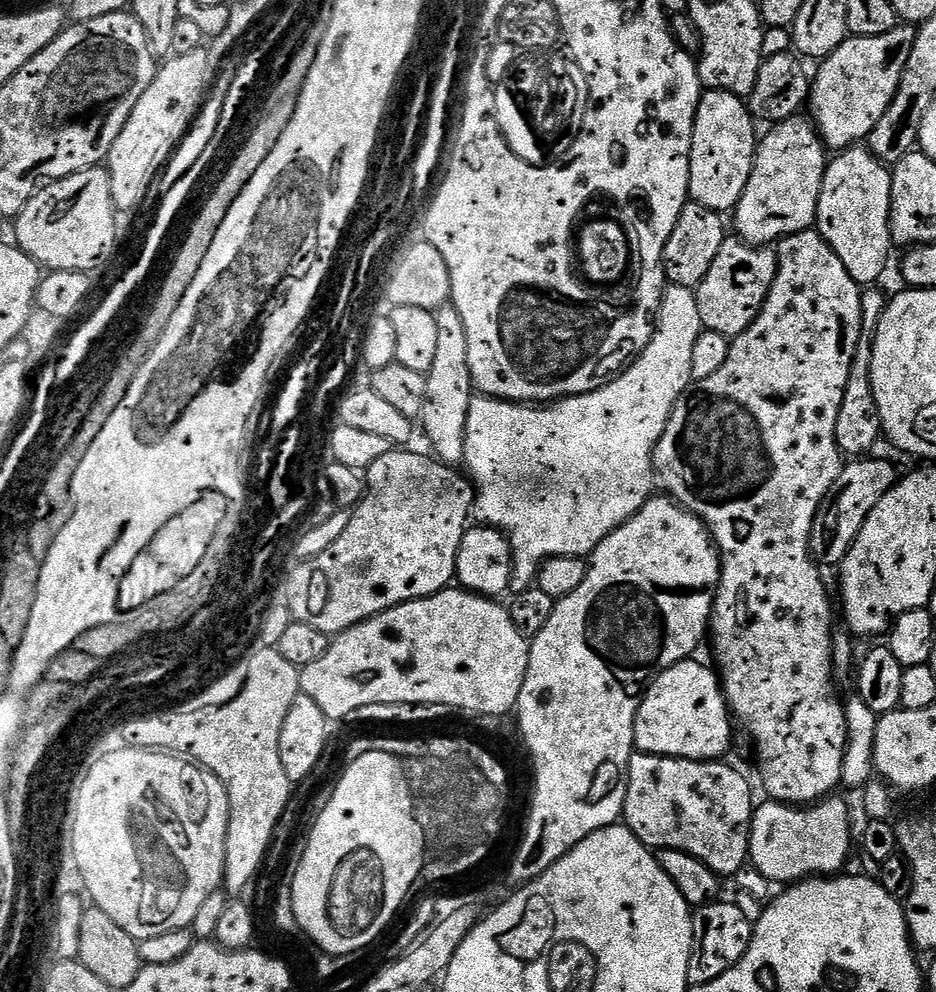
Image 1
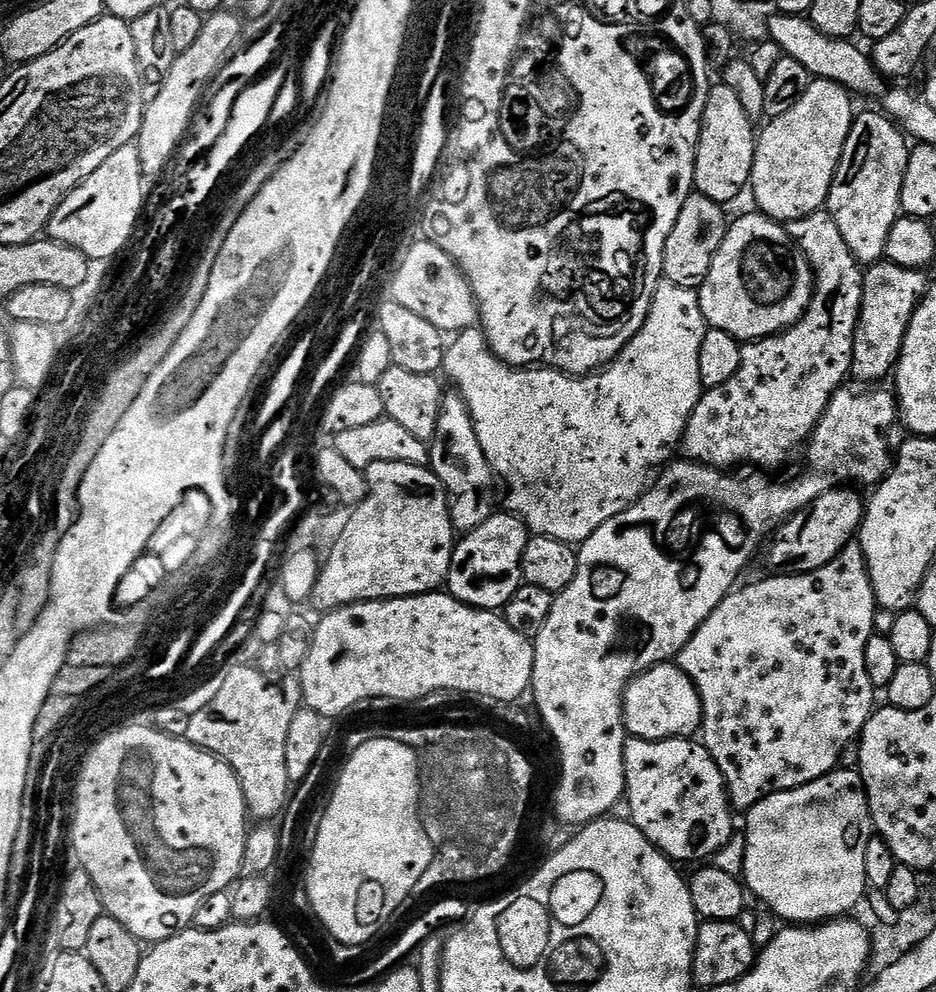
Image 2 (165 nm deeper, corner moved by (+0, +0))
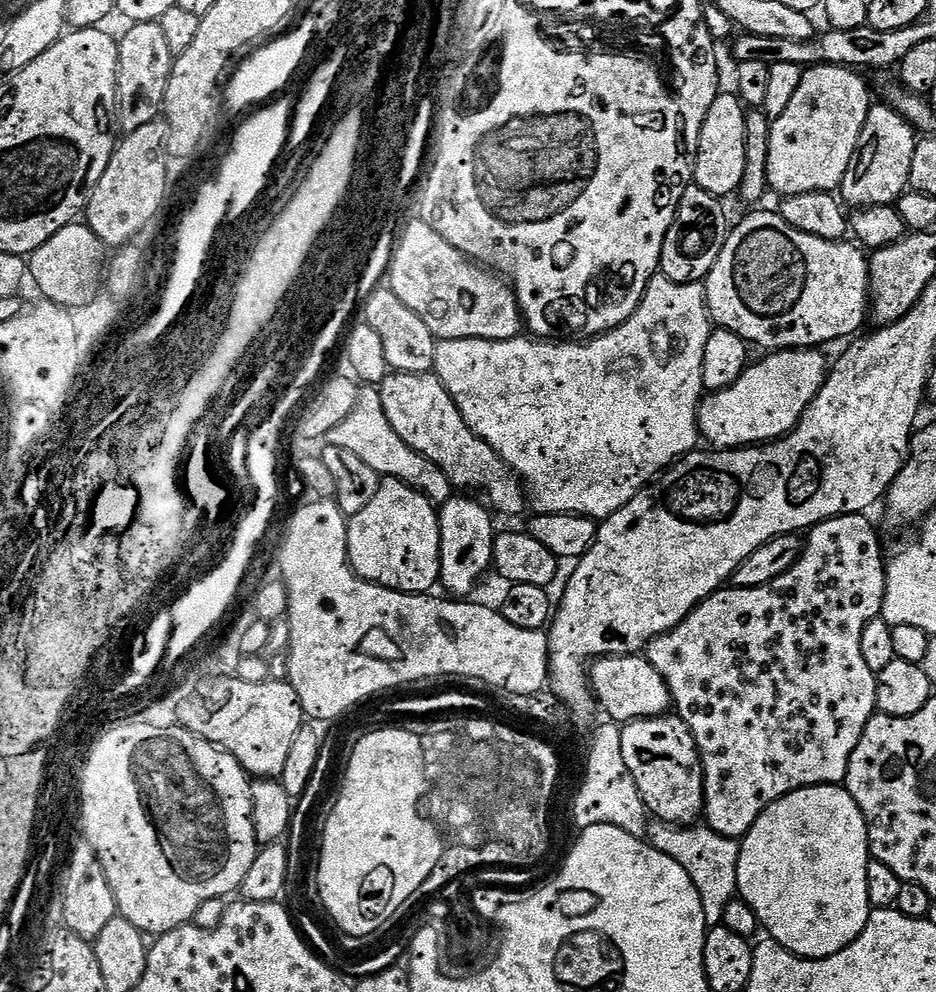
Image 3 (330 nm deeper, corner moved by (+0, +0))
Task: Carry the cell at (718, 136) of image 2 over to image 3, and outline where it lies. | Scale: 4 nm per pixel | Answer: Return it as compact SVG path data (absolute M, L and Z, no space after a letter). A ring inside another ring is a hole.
M731 95L714 98L714 106L710 106L698 138L694 182L718 198L725 198L731 192L733 195L739 189L742 174L746 174L746 105L739 95Z

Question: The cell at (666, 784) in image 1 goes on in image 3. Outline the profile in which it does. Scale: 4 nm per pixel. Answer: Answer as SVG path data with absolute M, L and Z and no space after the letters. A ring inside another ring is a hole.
M675 714L653 716L651 720L633 720L621 727L621 740L622 756L626 760L627 769L637 782L637 788L649 813L665 824L695 825L704 814L704 768L700 764L696 739L684 721Z

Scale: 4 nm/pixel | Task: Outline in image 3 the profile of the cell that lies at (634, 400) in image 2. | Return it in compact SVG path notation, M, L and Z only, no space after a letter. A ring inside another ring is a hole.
M663 274L653 276L648 284L648 289L644 291L644 296L640 300L640 305L635 314L626 322L622 322L622 326L618 326L609 332L603 332L600 336L593 336L587 342L545 342L539 338L517 338L514 340L440 340L436 346L436 367L434 374L442 382L442 386L450 394L450 398L454 398L454 402L458 406L458 410L462 414L462 418L470 426L470 430L478 438L482 438L493 448L494 451L502 458L502 462L507 464L511 471L520 477L527 495L536 503L535 511L537 513L548 513L550 515L580 515L586 516L592 521L603 522L609 516L613 516L618 510L622 510L622 506L626 506L638 495L643 488L647 488L653 483L665 470L672 467L677 460L688 455L689 452L697 451L698 444L696 440L701 439L700 425L696 423L696 414L700 407L702 397L705 395L706 389L702 382L702 354L706 354L706 338L710 338L713 330L713 323L708 314L708 299L704 293L703 283L698 284L679 284L678 282L670 282L670 278L666 278Z

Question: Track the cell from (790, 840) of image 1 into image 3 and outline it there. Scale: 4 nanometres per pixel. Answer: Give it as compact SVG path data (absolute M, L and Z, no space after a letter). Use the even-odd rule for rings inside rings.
M815 784L809 788L799 788L782 798L778 798L769 808L762 810L762 814L750 826L750 830L740 840L740 853L738 854L738 882L736 890L739 899L745 900L754 910L756 917L760 919L760 928L771 939L777 940L782 947L803 960L821 960L830 958L830 954L838 954L846 946L862 934L862 930L868 921L870 905L866 894L866 870L870 853L868 851L868 823L854 798L849 794L847 787L838 784Z

